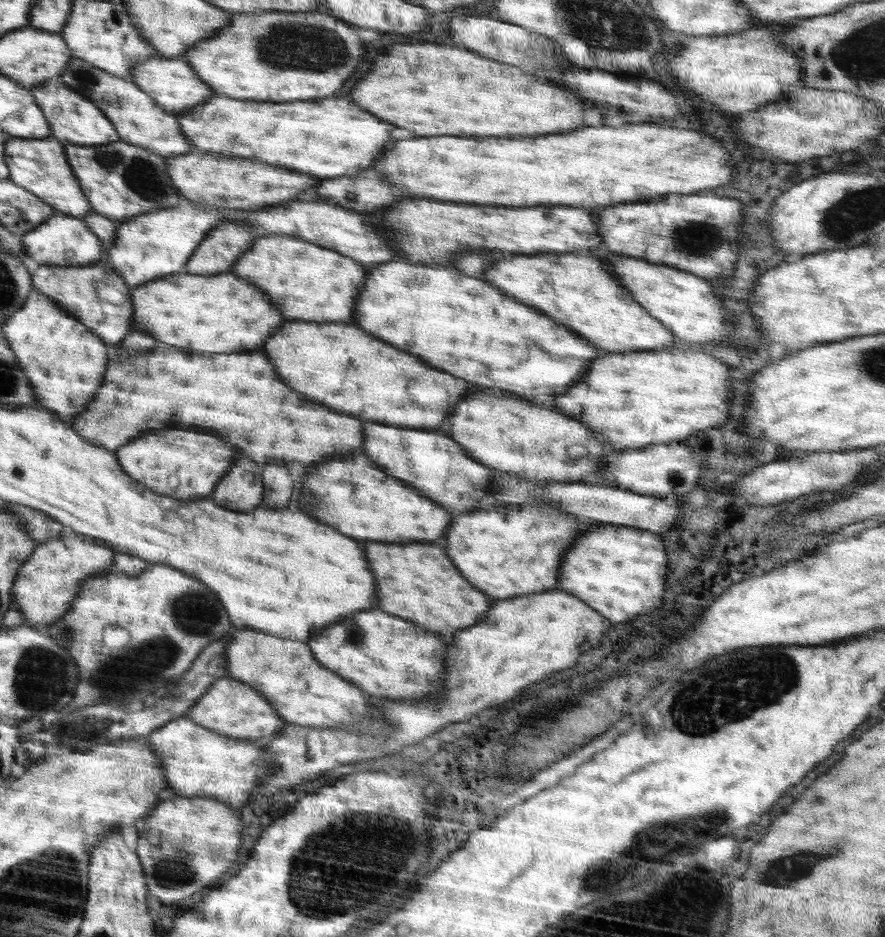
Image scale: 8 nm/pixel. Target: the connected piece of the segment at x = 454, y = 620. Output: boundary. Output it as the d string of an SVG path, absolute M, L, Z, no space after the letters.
M364 544L372 572L378 586L378 606L388 614L414 621L428 631L440 634L447 641L458 630L470 628L486 616L492 602L480 590L476 590L452 560L444 548L434 544Z

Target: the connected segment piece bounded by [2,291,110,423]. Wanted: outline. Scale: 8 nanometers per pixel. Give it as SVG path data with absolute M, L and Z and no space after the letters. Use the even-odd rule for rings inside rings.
M30 292L25 304L14 313L2 327L6 328L6 336L10 336L10 344L18 348L18 356L22 356L22 369L28 376L30 387L34 389L36 404L39 408L52 411L54 416L66 423L72 422L78 414L86 411L86 404L94 398L96 390L104 382L104 374L108 367L108 350L110 347L98 337L97 333L90 331L86 324L70 311L62 309L59 304L46 294Z

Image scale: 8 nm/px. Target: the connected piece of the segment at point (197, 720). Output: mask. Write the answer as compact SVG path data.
M226 676L215 680L208 692L194 704L193 710L191 709L185 717L202 728L238 740L267 739L288 726L258 689Z

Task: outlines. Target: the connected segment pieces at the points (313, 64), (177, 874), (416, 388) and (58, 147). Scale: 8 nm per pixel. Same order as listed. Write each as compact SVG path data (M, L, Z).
M264 11L260 13L234 13L232 20L228 22L228 27L225 27L217 36L202 40L198 44L194 44L192 48L188 48L181 58L186 60L186 63L196 71L196 75L210 85L210 89L214 89L217 95L226 95L235 99L249 101L258 100L260 103L274 102L293 102L298 100L314 101L314 98L328 98L338 94L344 84L360 70L360 66L366 62L368 58L368 50L366 50L366 42L356 34L354 25L337 19L332 15L326 14L323 11L308 11L308 12L282 12L282 11Z
M165 797L148 818L139 823L136 854L145 869L148 894L162 903L180 902L222 878L236 862L242 842L242 816L230 805L204 797Z
M287 320L262 345L286 384L318 404L363 421L441 431L454 408L480 388L429 366L354 323Z
M10 137L9 140L6 140L5 152L10 180L41 197L58 213L82 217L86 216L88 212L95 211L90 205L88 197L80 189L80 182L76 179L70 163L68 163L68 157L66 157L66 151L64 151L61 141L53 137L42 139Z

